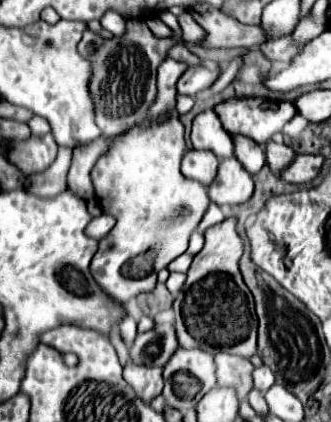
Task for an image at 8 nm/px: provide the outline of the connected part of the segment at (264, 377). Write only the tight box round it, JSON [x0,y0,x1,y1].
[253,365,275,393]

